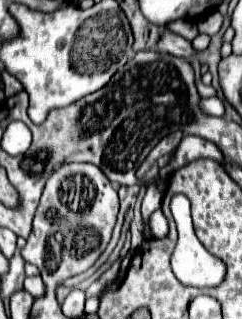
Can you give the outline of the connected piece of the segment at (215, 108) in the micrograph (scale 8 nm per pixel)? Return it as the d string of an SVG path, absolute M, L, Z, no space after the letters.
M218 97L202 98L200 107L208 115L220 117L225 113L225 101Z

